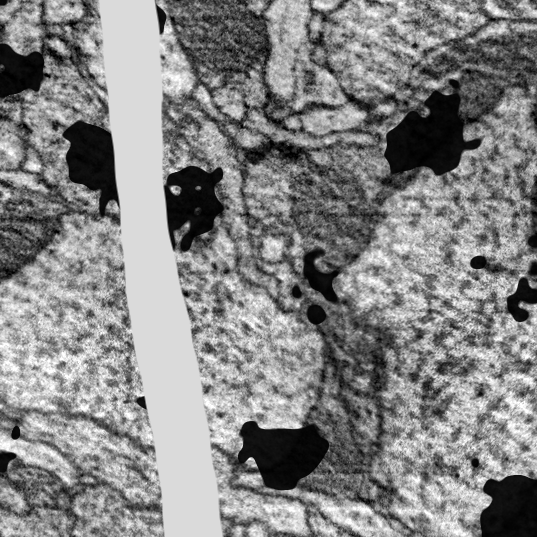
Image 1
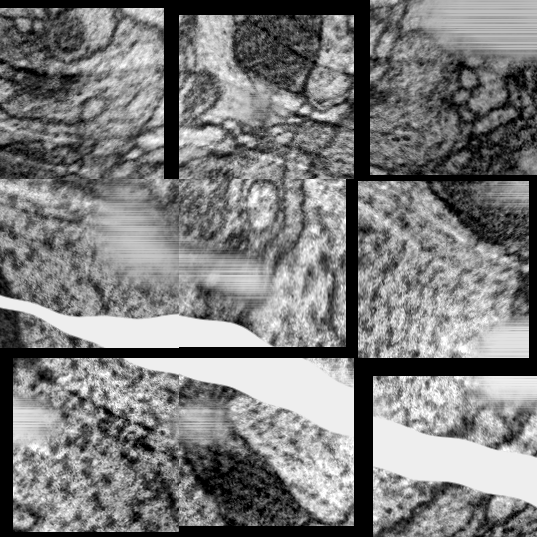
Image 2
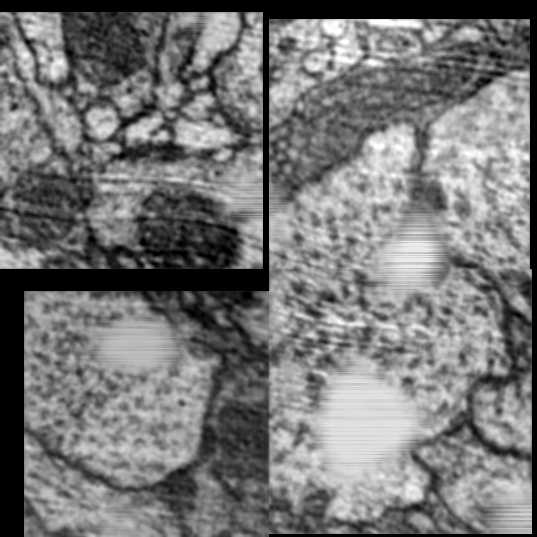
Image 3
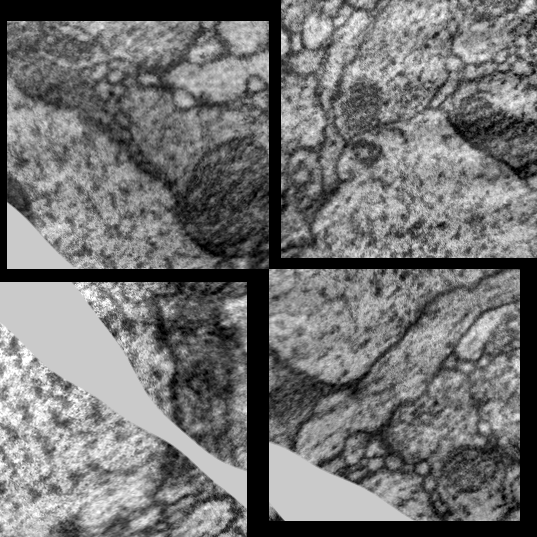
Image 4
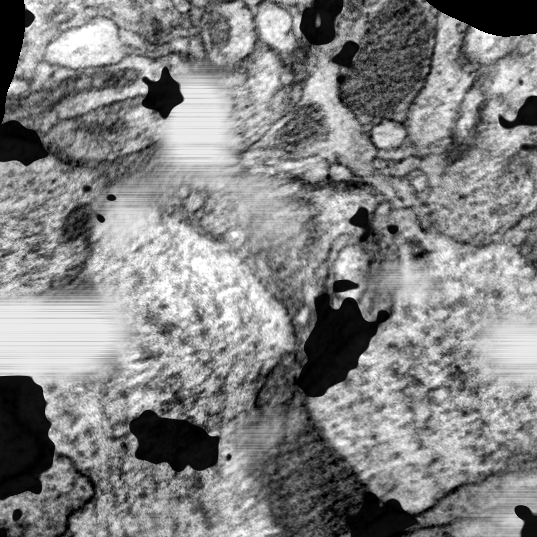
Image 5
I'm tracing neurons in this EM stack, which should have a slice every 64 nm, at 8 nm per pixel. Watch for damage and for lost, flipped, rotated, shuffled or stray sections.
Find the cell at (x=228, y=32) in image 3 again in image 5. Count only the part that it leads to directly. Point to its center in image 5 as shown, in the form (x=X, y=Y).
(x=274, y=27)

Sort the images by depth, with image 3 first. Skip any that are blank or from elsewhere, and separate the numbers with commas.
3, 4, 1, 2, 5

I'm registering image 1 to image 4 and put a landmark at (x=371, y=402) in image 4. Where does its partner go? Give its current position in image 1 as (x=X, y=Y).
(x=236, y=496)

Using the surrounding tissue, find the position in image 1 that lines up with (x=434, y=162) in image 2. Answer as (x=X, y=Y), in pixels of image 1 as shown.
(x=76, y=207)

